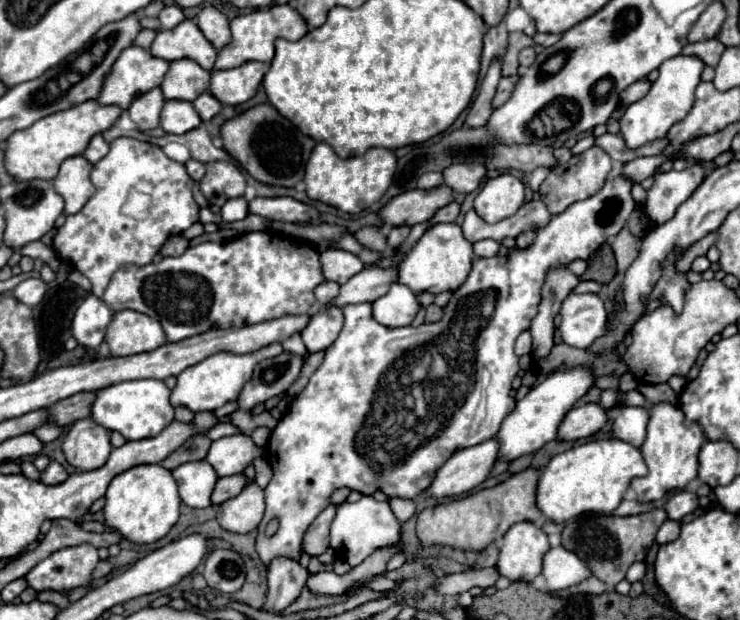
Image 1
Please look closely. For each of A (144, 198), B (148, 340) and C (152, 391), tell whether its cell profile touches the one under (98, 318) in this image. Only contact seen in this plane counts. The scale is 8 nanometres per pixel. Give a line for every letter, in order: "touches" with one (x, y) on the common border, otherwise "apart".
A: touches (96, 295)
B: touches (106, 328)
C: apart

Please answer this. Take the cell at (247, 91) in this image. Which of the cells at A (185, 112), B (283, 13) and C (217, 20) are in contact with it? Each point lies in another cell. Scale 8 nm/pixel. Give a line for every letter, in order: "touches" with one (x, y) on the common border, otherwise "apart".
A: apart
B: touches (242, 64)
C: apart

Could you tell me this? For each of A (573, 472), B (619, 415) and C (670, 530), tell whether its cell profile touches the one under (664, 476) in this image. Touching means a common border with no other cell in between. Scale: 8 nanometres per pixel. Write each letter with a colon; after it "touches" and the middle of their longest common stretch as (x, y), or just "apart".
A: touches (646, 466)
B: touches (646, 428)
C: apart

